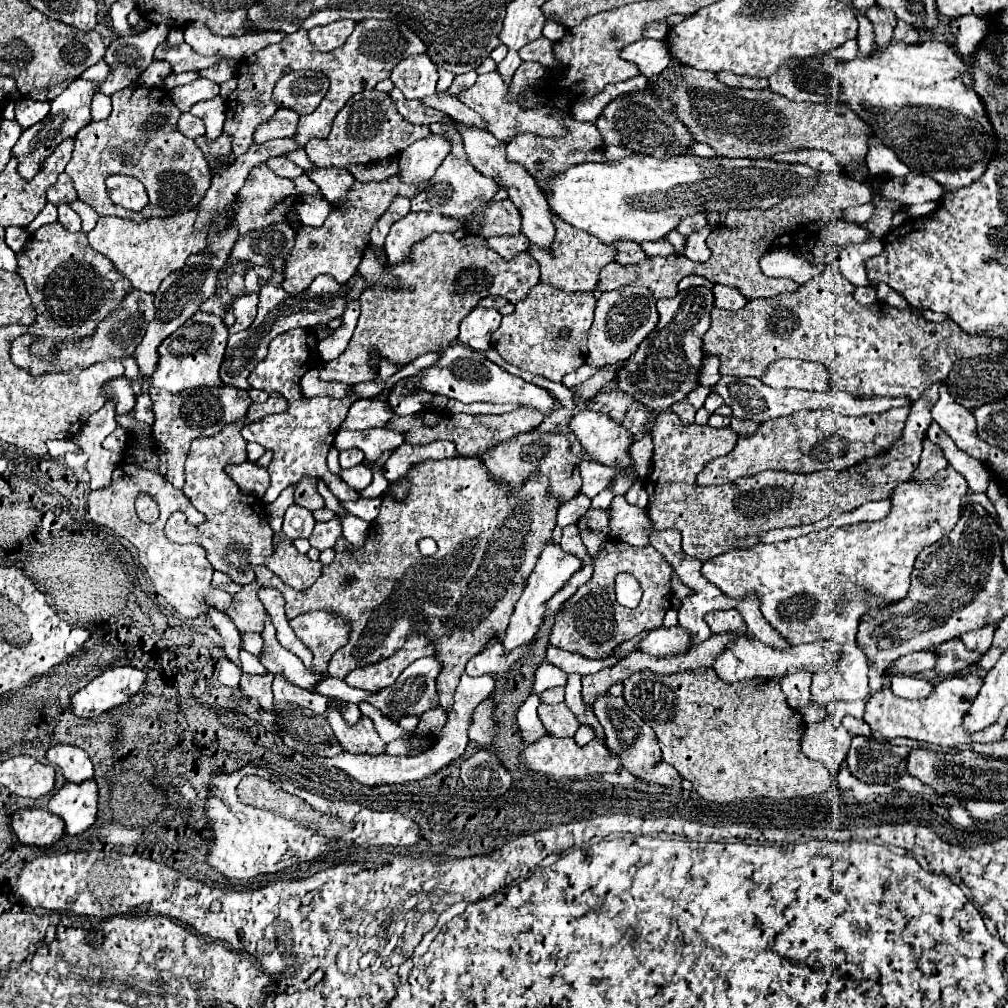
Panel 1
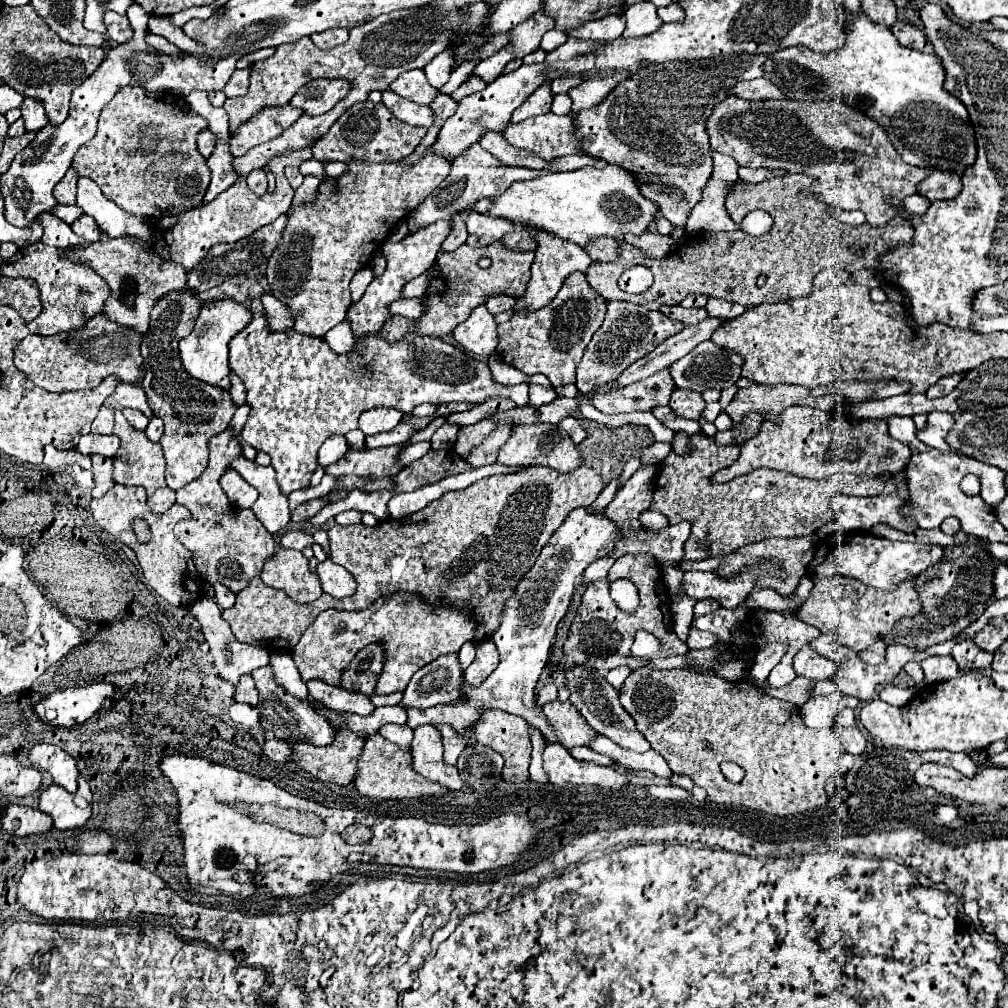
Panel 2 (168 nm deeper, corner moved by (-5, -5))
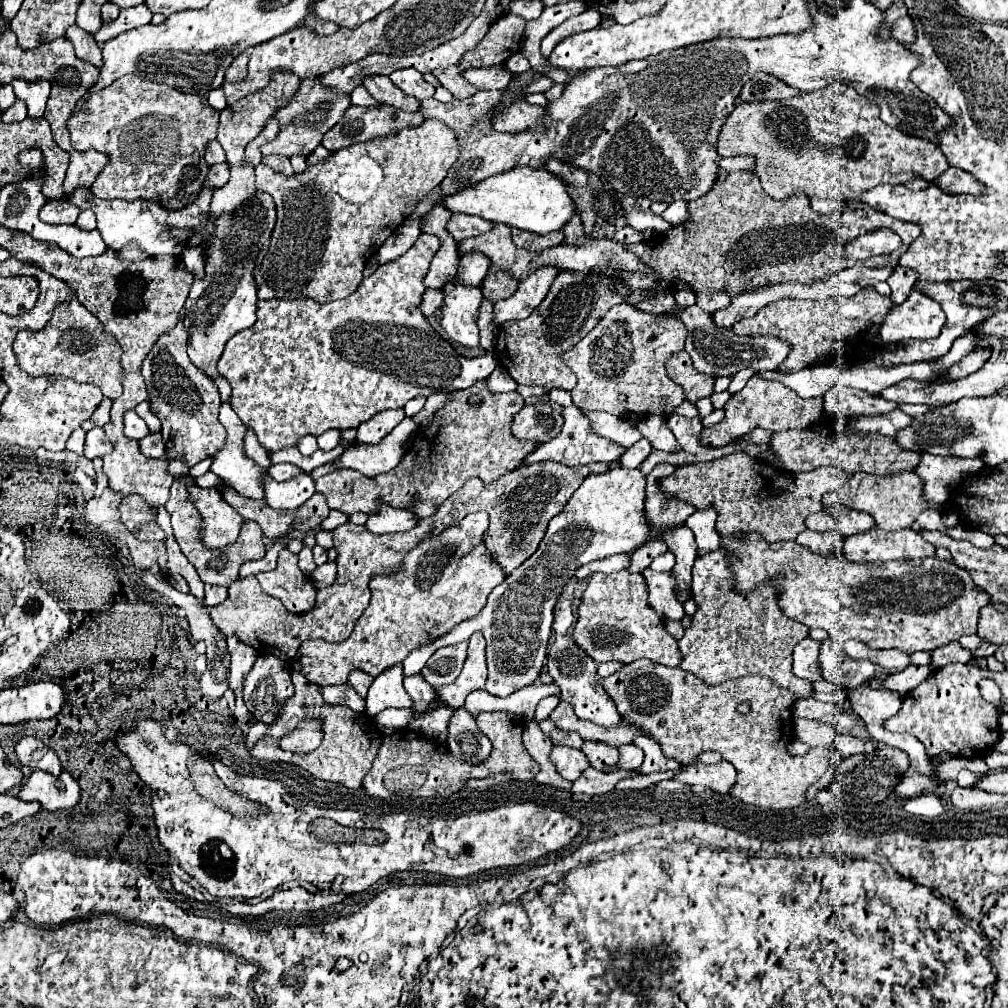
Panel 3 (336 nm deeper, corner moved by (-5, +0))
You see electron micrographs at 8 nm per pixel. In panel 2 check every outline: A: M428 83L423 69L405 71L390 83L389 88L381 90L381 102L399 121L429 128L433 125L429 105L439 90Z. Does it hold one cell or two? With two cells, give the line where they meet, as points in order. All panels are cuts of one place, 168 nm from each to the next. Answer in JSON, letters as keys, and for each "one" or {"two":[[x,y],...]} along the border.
{"A":{"two":[[389,88],[412,102],[428,106]]}}

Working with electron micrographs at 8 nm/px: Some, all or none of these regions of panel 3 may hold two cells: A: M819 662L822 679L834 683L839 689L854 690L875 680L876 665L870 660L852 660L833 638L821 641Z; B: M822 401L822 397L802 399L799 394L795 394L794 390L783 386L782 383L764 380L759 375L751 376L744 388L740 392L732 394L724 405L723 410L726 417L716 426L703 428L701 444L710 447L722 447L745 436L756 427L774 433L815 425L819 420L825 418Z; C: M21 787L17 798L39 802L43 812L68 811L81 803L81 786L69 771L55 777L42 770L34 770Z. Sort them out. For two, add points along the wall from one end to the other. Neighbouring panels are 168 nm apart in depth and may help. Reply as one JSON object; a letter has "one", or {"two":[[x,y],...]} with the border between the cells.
{"A":"one","B":"one","C":"one"}

